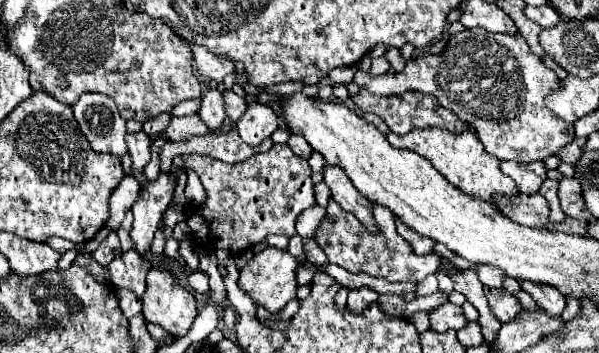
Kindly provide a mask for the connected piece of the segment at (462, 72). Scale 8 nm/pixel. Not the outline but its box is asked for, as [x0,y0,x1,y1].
[353,28,575,162]

